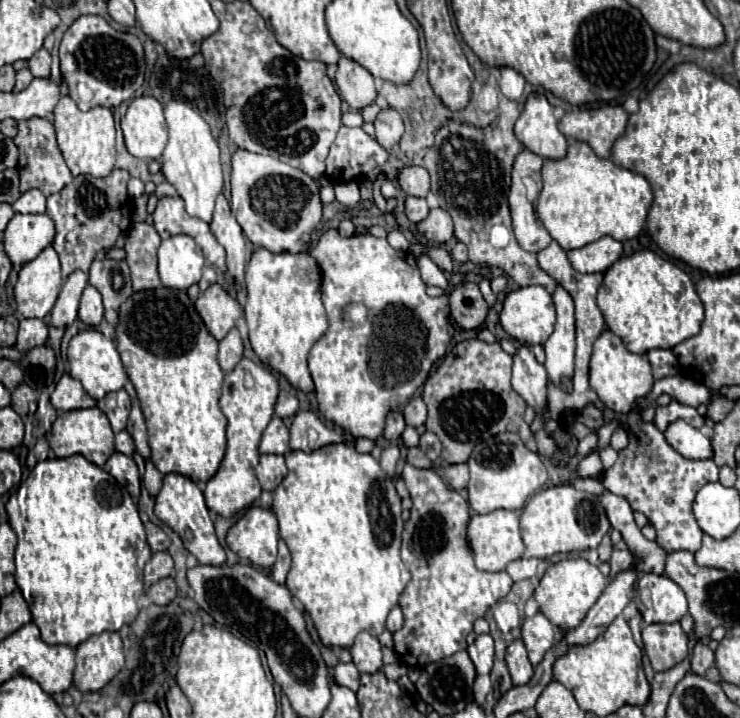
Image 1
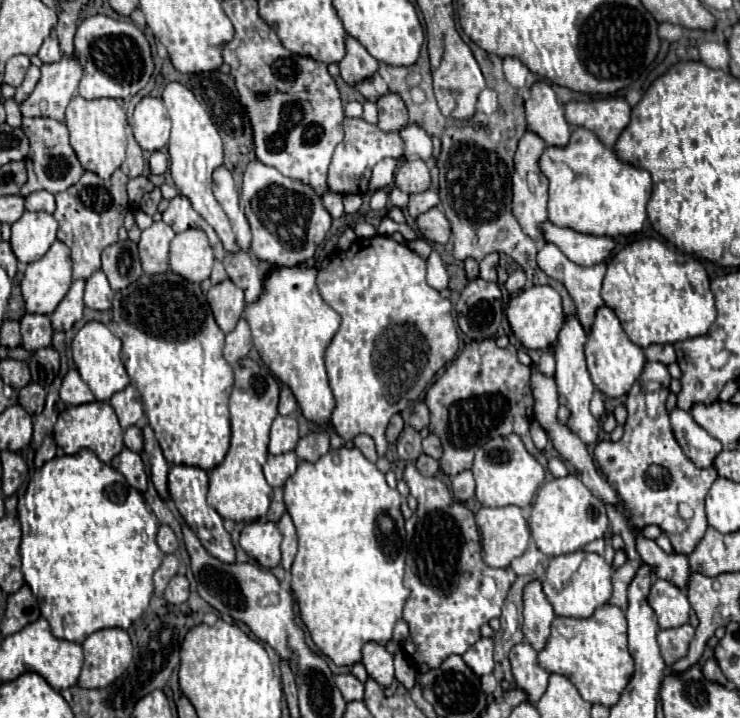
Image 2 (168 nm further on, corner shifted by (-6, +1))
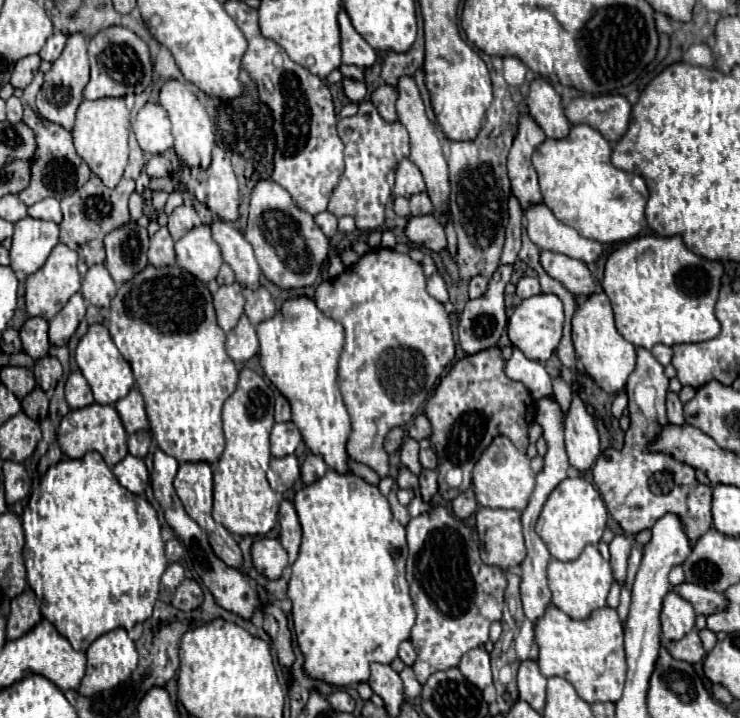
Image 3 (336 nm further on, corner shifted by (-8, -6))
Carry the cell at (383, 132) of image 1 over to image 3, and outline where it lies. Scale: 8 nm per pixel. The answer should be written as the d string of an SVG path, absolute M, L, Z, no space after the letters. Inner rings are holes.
M382 85L382 87L378 87L378 89L372 91L370 101L376 105L378 113L380 113L386 121L396 121L396 119L398 119L396 107L394 107L396 97L398 97L398 93L396 93L396 89L394 89L392 85Z

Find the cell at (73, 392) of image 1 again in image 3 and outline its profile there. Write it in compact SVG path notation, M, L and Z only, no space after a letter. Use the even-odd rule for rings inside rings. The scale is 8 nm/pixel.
M72 371L66 381L66 401L68 401L70 409L80 409L80 407L94 403L90 385L80 371Z

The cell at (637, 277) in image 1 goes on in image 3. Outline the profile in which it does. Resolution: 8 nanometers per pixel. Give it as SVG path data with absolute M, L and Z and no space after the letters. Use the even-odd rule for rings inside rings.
M644 235L622 243L610 253L602 289L608 295L620 335L636 347L652 349L658 343L702 343L720 333L714 315L724 267L720 261L698 257L684 247L680 235Z

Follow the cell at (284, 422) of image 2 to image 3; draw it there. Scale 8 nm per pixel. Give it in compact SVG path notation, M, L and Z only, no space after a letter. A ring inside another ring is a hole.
M292 421L286 423L276 423L270 435L270 445L272 445L272 455L274 457L286 457L294 453L298 443L302 441L298 427Z

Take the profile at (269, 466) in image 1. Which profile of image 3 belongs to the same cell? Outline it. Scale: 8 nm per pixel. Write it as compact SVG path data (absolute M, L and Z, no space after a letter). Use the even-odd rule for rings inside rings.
M286 455L282 459L272 459L268 469L270 487L276 493L286 493L300 479L300 463L294 455Z

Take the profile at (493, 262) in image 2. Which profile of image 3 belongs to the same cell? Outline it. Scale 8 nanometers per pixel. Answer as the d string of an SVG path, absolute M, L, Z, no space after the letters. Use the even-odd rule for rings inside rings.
M510 195L508 199L508 213L510 213L510 223L506 227L506 245L502 251L502 263L514 263L520 251L520 229L524 213L520 211L520 203L516 203L514 195Z

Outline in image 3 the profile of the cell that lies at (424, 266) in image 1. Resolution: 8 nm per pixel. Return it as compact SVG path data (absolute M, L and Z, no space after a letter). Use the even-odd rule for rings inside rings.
M434 273L434 275L427 279L426 289L432 297L436 297L441 303L449 301L446 284L442 281L442 277L438 273Z

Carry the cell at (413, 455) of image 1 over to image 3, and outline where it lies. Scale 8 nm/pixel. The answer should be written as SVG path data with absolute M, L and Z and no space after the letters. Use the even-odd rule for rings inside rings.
M424 469L420 473L420 495L426 503L430 503L430 499L436 495L438 485L436 485L436 471L428 471Z

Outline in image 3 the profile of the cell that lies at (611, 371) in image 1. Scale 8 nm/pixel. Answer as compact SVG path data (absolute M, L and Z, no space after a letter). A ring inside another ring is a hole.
M604 291L586 297L578 303L574 317L572 317L572 341L580 363L584 365L586 373L606 391L606 393L620 393L626 385L628 375L636 365L636 347L628 343L614 325L614 315L610 301Z

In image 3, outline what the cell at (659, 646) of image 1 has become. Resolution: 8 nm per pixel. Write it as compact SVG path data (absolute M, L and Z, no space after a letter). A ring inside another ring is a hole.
M692 629L686 637L682 637L678 641L670 641L668 649L670 649L674 659L682 659L688 663L698 663L706 655L696 629Z

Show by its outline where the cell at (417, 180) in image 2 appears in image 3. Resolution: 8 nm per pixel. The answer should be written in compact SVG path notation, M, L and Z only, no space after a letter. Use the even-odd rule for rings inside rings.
M402 159L396 169L396 185L392 193L400 197L412 197L422 191L426 191L426 185L420 175L420 169L410 159Z

